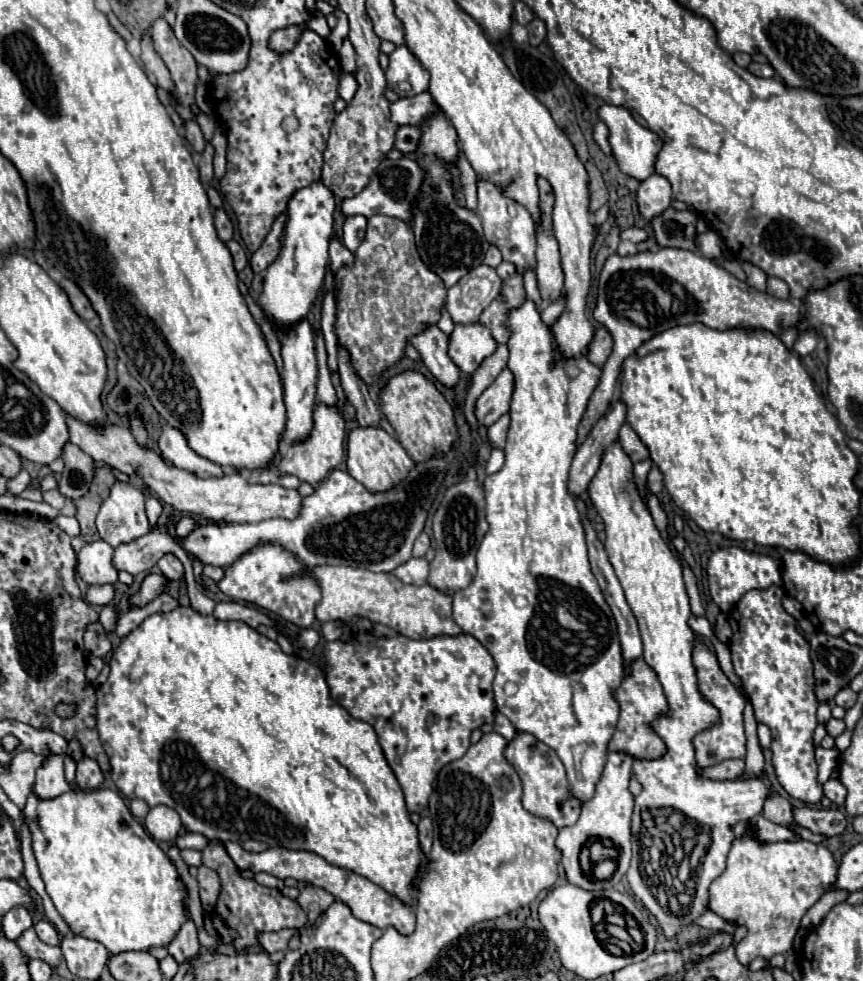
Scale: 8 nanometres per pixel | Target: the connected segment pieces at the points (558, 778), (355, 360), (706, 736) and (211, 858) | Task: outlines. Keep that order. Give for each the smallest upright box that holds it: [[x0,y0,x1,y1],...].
[[506,731,582,829],[334,215,446,385],[692,639,746,769],[202,841,308,947]]

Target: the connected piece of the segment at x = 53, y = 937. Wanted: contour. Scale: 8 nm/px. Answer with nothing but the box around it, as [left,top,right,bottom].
[34,921,60,945]

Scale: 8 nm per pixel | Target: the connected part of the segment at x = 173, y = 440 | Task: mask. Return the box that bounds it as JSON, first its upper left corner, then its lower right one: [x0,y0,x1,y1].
[158,425,224,477]

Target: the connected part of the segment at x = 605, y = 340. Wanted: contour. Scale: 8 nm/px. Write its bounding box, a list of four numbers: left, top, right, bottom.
[588,325,614,365]

